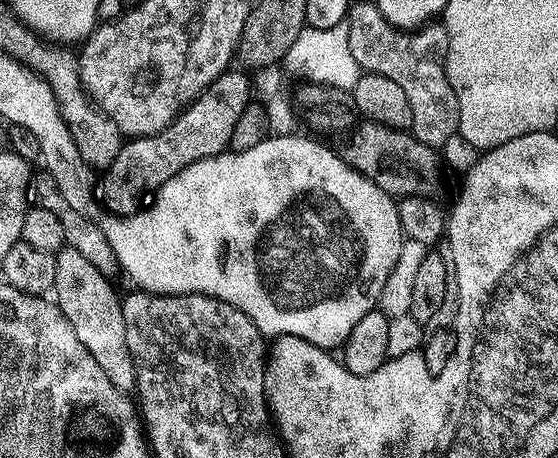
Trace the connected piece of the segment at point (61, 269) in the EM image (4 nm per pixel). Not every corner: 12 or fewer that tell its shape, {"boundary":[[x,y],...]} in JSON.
{"boundary":[[79,251],[56,254],[55,304],[116,389],[137,384],[122,298]]}

